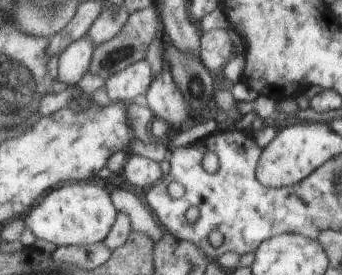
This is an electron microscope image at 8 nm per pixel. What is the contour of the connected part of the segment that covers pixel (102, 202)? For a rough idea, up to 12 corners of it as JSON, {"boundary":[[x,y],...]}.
{"boundary":[[91,182],[53,190],[26,214],[35,238],[88,247],[113,228],[111,196]]}

